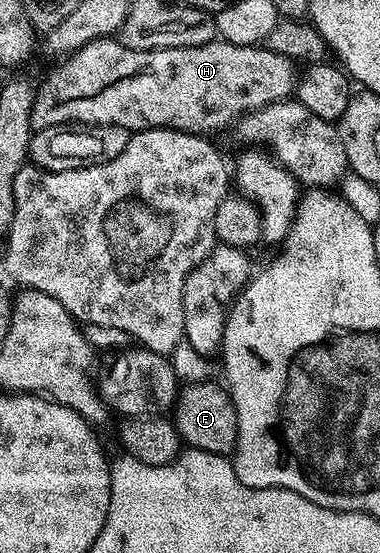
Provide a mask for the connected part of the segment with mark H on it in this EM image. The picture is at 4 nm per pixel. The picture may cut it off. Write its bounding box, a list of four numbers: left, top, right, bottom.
[31,37,299,136]

